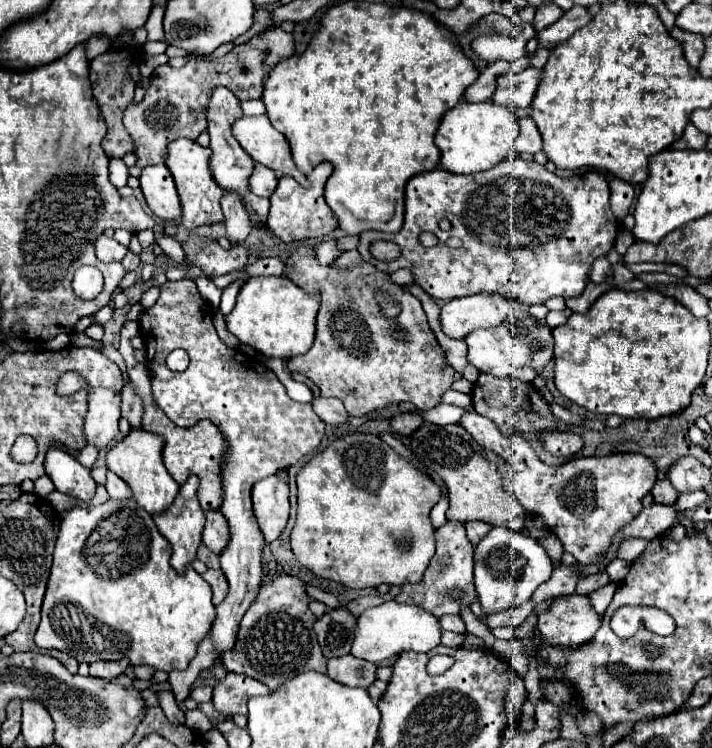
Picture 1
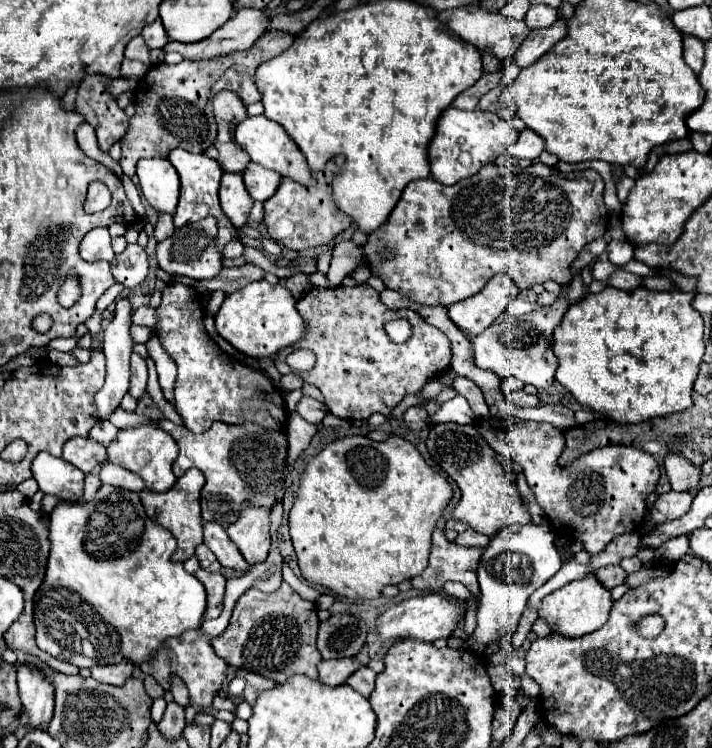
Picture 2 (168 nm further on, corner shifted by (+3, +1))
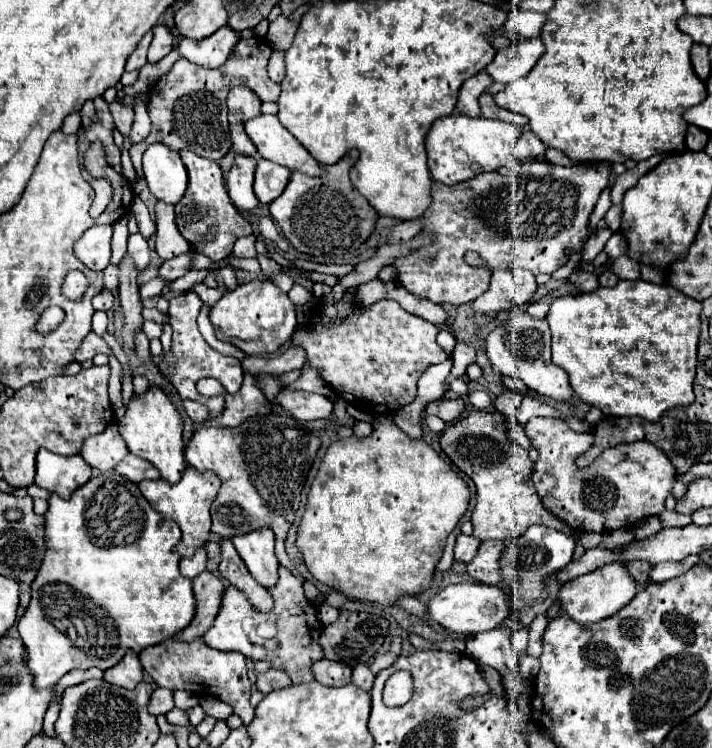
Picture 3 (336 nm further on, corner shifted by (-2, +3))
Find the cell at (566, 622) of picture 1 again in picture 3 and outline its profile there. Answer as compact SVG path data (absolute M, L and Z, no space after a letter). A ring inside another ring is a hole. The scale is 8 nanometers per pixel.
M607 563L591 573L567 581L559 591L559 599L563 613L567 613L581 625L591 625L611 617L615 611L625 607L635 597L635 593L637 593L637 583L627 571L627 567L623 563Z

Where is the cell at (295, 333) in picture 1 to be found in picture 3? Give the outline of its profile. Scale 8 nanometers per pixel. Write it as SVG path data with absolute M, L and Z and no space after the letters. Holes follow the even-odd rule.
M253 279L249 283L237 285L237 289L227 291L209 313L209 319L215 327L215 335L219 341L231 343L233 347L241 349L245 355L263 355L275 353L283 347L297 329L297 317L293 303L289 301L287 293L283 293L275 283L269 279L259 281Z

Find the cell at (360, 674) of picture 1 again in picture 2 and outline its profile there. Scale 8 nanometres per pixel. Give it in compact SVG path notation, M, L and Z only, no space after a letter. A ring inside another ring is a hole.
M346 657L346 659L330 659L330 661L320 661L318 663L318 673L320 673L320 681L336 687L336 685L344 685L348 681L348 677L358 671L362 667L362 663L356 657Z

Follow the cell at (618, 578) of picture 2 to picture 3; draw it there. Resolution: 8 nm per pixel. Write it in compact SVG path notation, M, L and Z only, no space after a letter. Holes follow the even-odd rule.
M627 563L627 567L629 567L629 573L635 577L635 581L641 587L649 585L649 571L651 571L649 563Z

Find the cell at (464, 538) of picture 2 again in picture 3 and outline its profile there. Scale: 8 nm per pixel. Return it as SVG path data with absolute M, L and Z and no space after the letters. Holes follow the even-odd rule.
M459 535L457 537L457 545L455 545L455 559L461 563L471 563L471 559L477 555L479 549L479 539L471 537L471 535Z

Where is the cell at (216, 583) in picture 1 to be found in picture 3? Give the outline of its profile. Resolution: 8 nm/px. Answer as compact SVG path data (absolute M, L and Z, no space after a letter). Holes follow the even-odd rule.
M209 571L199 573L193 579L193 595L195 595L195 619L175 635L175 639L183 641L195 641L197 637L203 637L203 633L213 625L213 619L219 613L221 607L221 593L223 593L223 581L211 575Z

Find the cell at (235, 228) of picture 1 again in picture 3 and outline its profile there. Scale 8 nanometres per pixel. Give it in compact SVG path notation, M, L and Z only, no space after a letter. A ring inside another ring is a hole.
M235 155L235 161L227 173L227 191L231 201L247 211L255 211L259 205L253 193L253 173L257 167L257 157Z

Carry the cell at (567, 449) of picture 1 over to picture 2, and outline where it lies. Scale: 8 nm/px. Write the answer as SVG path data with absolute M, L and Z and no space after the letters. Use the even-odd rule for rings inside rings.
M490 418L478 421L476 429L494 451L524 469L528 487L554 531L570 541L582 541L590 557L618 535L632 533L644 523L646 495L654 491L660 477L658 463L650 453L624 445L606 445L584 453L568 467L560 467L555 458L558 450L564 449L564 434L550 423Z

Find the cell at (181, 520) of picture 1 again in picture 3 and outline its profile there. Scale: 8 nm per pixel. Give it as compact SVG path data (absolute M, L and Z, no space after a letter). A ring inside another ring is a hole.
M191 465L185 467L183 477L179 479L179 483L167 483L165 479L157 479L157 481L143 481L139 483L139 491L143 493L143 497L149 501L149 505L159 511L161 515L165 515L167 519L173 519L179 523L183 537L181 541L175 545L175 551L181 557L191 557L201 545L207 543L207 535L211 529L211 515L209 515L209 507L213 503L213 499L217 497L217 491L221 487L221 481L215 473L199 473L195 471Z

